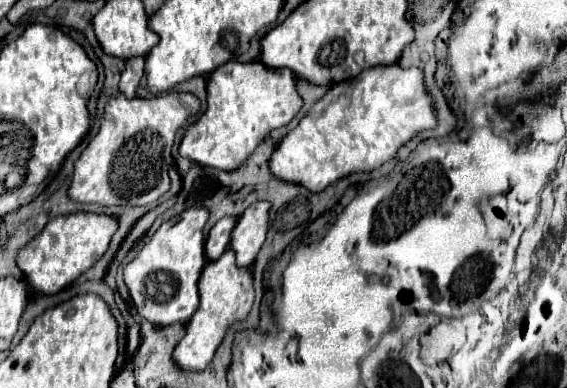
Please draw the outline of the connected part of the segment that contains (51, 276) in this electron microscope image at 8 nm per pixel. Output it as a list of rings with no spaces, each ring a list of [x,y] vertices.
[[[76,212],[52,218],[46,228],[18,252],[16,264],[34,290],[42,294],[58,294],[104,256],[116,230],[118,218],[106,214]]]

